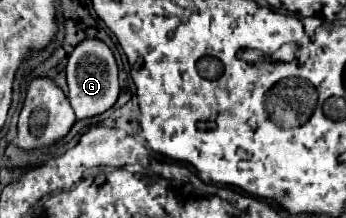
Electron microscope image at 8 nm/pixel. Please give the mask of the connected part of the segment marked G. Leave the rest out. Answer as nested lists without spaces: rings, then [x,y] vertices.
[[[85,38],[81,44],[77,44],[67,62],[67,84],[69,84],[67,98],[75,110],[77,120],[99,116],[117,102],[121,92],[117,78],[117,62],[105,42],[95,38]]]

